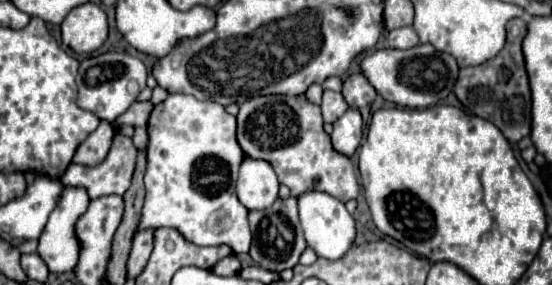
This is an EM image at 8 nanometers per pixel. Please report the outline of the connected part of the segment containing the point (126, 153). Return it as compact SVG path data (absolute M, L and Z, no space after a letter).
M118 132L114 136L112 150L102 164L94 168L70 164L60 180L62 184L68 184L68 186L86 188L90 198L100 198L108 194L122 196L130 188L136 156L138 156L138 150L134 148L132 138Z

